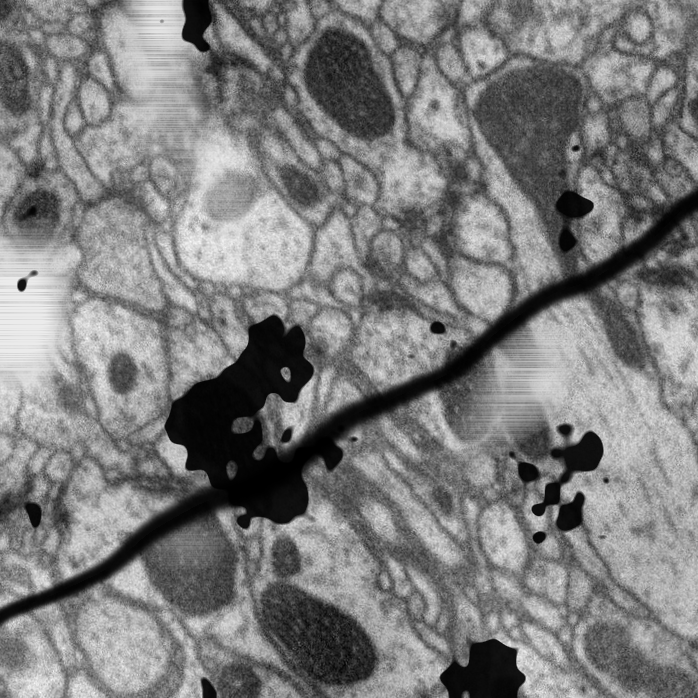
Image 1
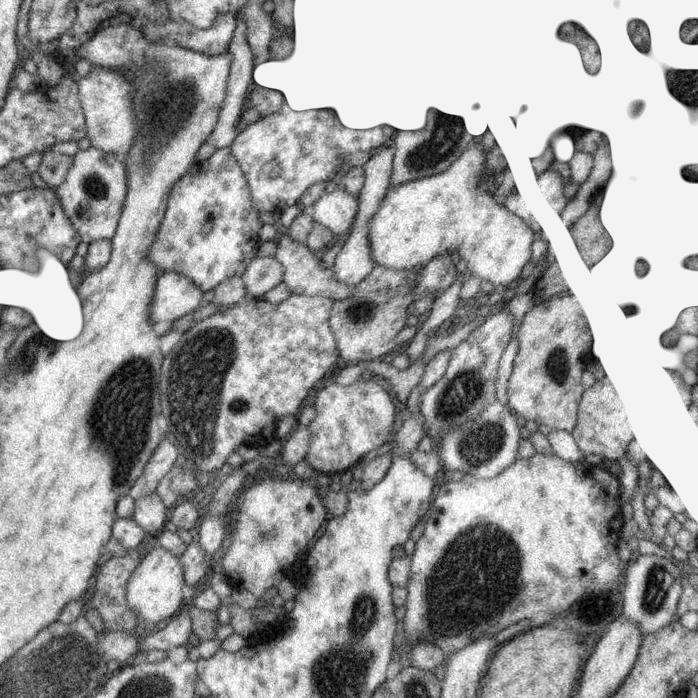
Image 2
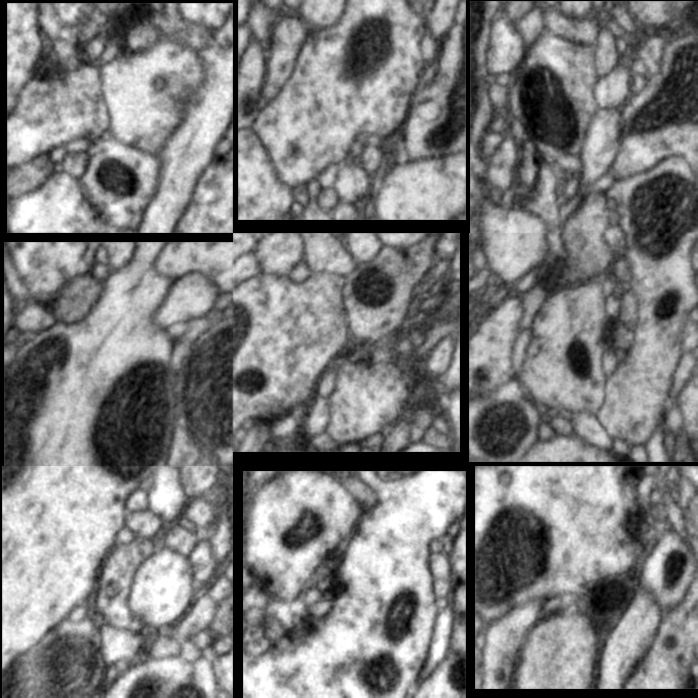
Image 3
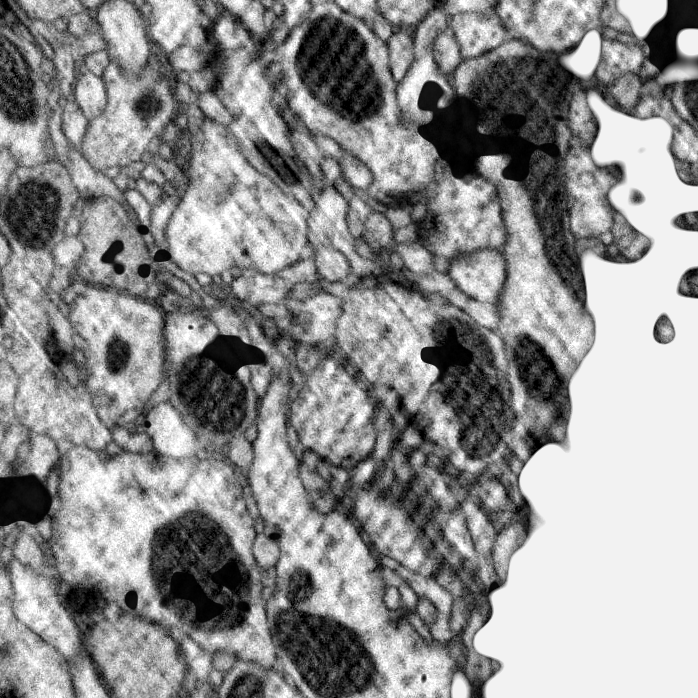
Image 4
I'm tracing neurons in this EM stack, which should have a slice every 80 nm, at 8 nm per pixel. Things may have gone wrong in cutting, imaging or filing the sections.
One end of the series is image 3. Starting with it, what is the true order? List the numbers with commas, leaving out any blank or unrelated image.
3, 2, 4, 1

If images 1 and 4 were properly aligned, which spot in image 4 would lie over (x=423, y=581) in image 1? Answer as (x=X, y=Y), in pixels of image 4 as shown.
(x=432, y=596)

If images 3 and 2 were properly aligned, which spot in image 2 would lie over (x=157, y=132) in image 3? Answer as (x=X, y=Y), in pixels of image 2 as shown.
(x=135, y=138)

